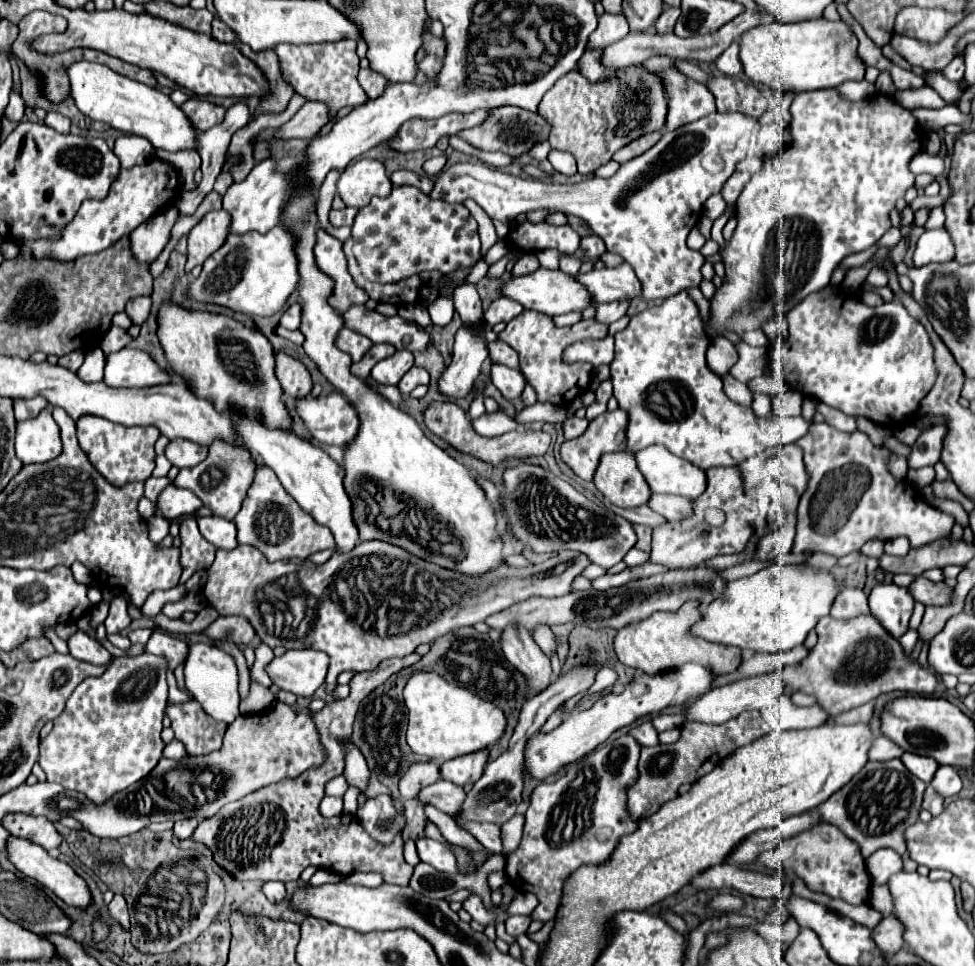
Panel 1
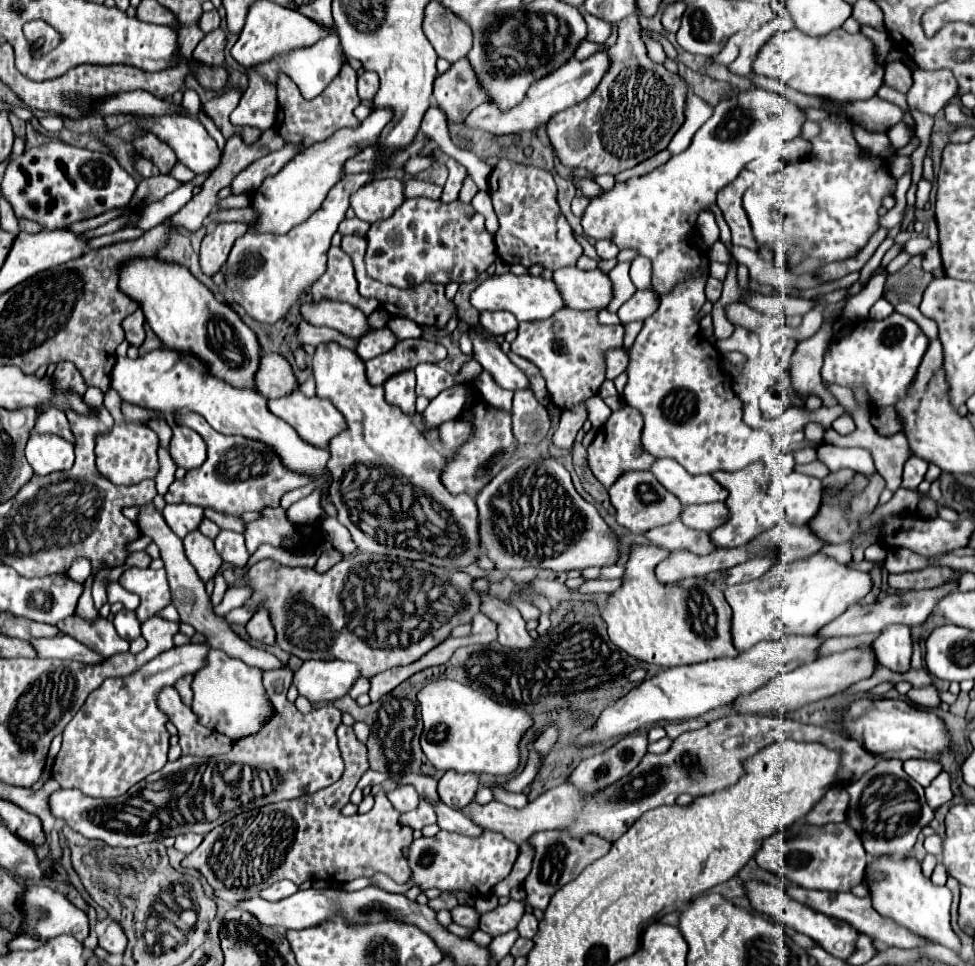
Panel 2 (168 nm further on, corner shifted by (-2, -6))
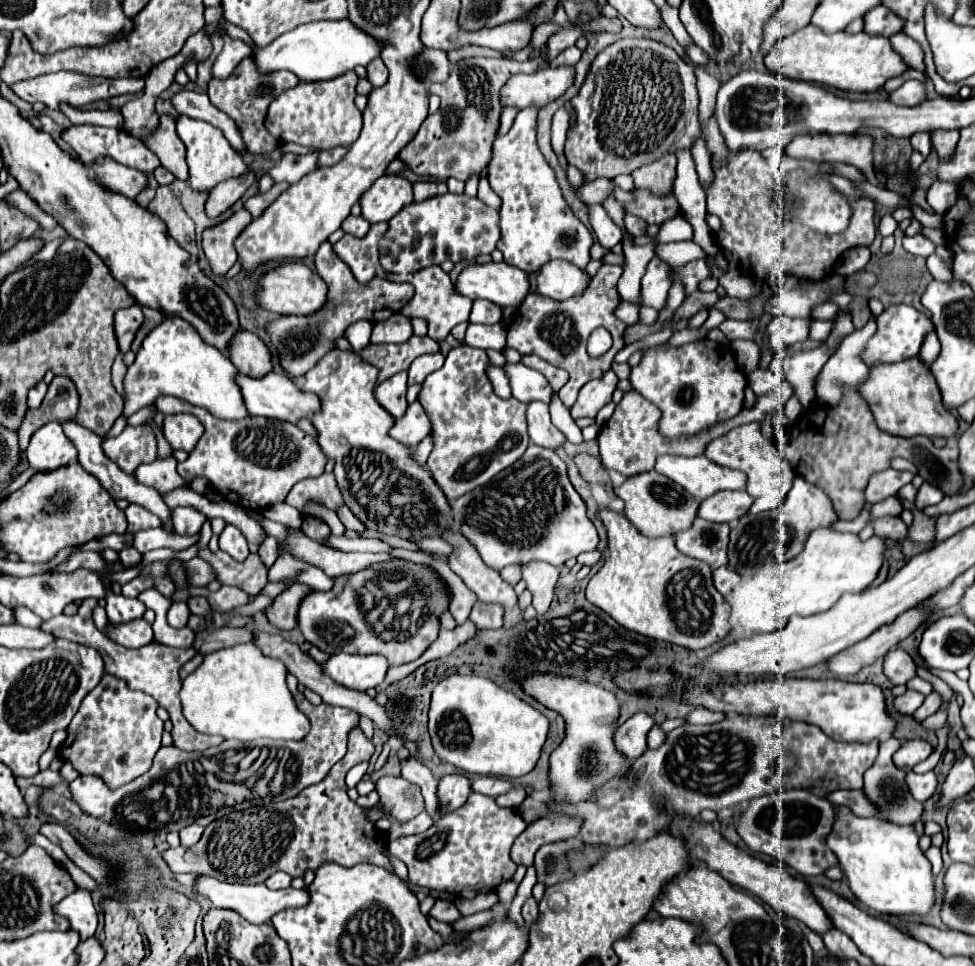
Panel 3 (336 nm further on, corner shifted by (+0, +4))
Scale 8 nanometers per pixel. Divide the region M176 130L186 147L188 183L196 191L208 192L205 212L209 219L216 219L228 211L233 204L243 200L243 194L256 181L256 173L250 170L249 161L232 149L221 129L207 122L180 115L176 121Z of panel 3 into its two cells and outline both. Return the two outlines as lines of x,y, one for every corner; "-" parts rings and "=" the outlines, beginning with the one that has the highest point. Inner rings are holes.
180,115
176,121
177,134
186,147
188,163
188,183
192,189
200,192
211,192
219,182
243,177
250,173
249,161
232,149
229,141
219,128
198,119
=
250,170
250,173
236,179
219,182
211,192
208,192
208,198
205,203
205,212
209,219
216,219
222,213
225,213
240,200
243,200
243,194
256,181
256,173

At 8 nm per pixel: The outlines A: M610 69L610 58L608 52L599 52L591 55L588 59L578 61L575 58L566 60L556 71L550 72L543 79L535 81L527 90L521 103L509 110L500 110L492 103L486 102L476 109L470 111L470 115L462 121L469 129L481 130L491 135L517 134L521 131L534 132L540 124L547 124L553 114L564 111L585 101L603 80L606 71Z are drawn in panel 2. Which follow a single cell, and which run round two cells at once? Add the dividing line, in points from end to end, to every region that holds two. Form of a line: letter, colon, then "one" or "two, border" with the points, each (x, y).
A: one

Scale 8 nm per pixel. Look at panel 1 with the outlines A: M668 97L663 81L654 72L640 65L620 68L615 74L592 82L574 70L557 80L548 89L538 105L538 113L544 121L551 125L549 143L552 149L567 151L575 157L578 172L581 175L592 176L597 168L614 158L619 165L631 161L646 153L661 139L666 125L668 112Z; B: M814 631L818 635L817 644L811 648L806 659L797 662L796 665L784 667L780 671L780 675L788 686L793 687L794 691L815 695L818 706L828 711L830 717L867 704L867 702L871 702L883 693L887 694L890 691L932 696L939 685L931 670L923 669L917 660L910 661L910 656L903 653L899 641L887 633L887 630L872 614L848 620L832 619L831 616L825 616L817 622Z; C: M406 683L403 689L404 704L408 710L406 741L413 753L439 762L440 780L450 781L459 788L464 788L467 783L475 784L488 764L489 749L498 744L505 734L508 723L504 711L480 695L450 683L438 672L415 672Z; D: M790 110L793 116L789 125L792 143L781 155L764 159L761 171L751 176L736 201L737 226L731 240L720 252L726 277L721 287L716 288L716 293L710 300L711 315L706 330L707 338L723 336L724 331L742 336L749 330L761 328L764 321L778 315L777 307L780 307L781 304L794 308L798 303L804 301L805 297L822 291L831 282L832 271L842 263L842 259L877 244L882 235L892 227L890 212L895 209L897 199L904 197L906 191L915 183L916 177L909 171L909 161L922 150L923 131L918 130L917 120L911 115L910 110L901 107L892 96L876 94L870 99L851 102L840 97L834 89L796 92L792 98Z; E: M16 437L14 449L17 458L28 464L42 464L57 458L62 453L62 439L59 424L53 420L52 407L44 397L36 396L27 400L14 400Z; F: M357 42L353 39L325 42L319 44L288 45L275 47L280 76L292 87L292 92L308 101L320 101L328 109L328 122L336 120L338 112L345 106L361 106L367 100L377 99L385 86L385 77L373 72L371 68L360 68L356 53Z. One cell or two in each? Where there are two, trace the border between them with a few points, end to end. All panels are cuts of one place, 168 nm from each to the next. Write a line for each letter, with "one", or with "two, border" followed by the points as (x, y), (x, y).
A: two, border (662, 130), (659, 129), (642, 134), (619, 148), (613, 154), (614, 157)
B: one
C: two, border (488, 750), (483, 748), (480, 751), (470, 752), (440, 763)
D: one
E: two, border (50, 407), (45, 408), (37, 416), (16, 422)
F: two, border (360, 68), (357, 72), (357, 79), (360, 87), (369, 99)

